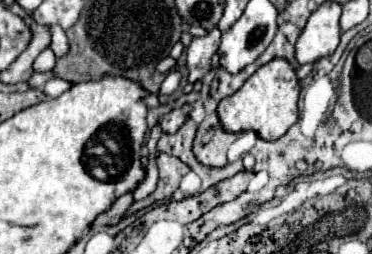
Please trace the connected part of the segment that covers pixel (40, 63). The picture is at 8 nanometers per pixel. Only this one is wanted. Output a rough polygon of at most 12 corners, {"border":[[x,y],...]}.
{"border":[[45,49],[34,62],[36,73],[49,71],[56,64],[51,49]]}

